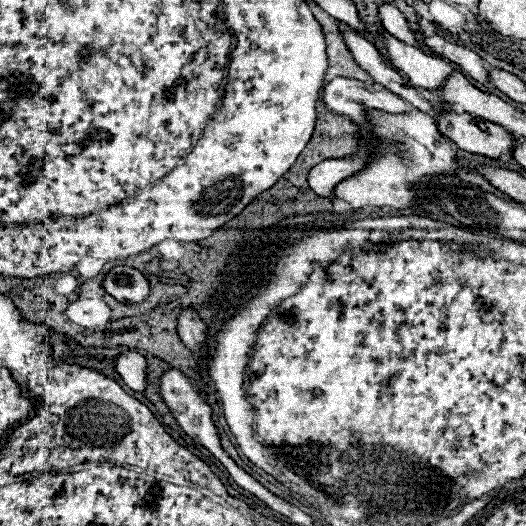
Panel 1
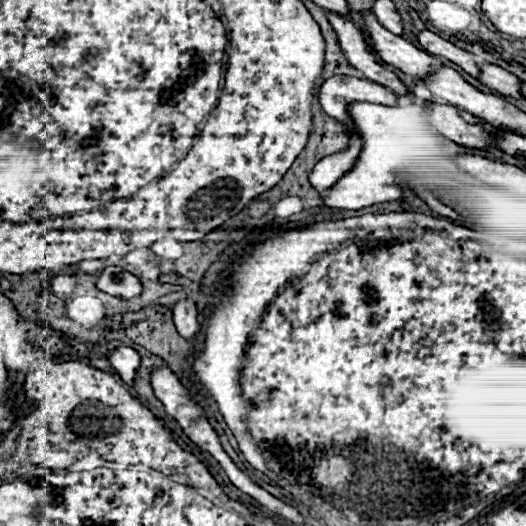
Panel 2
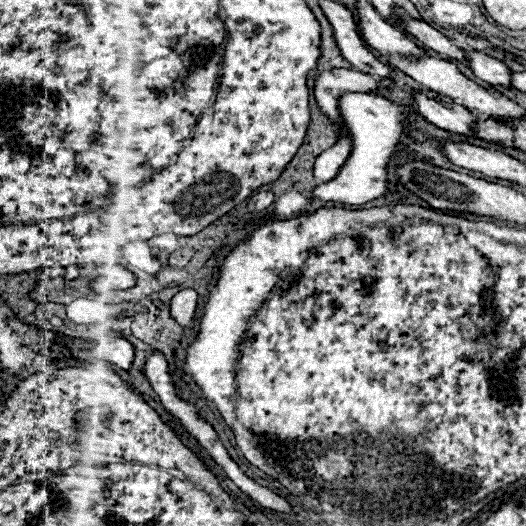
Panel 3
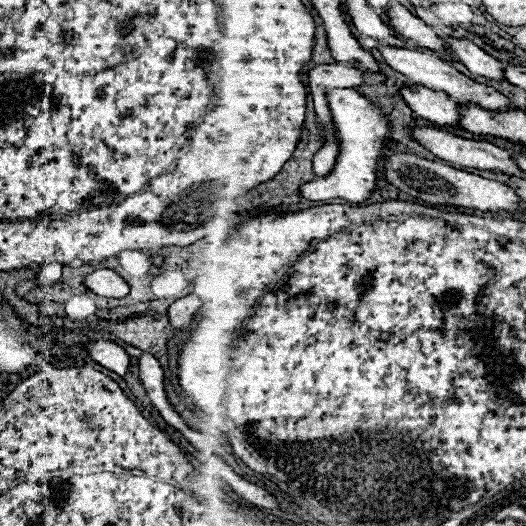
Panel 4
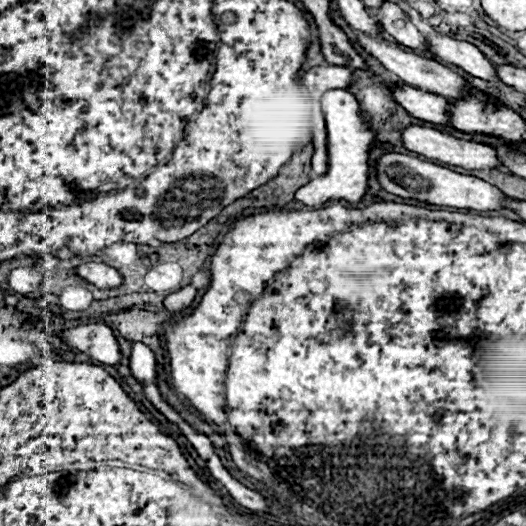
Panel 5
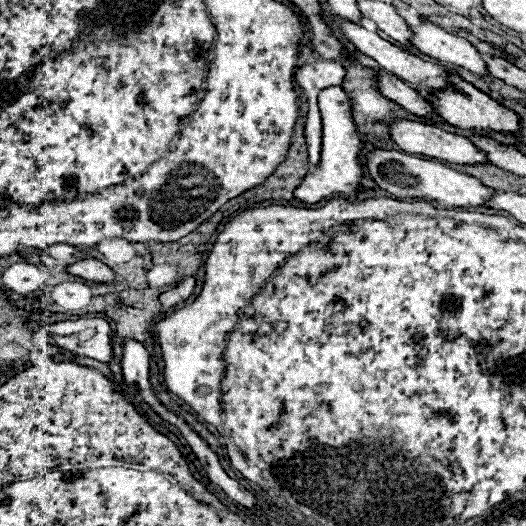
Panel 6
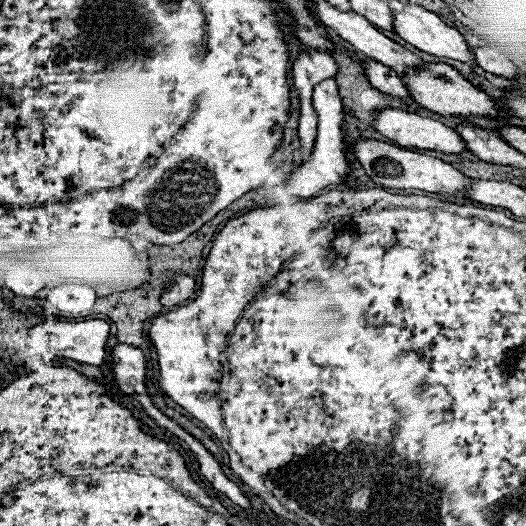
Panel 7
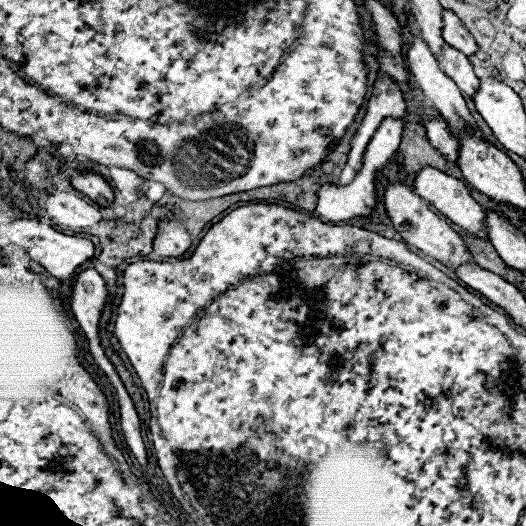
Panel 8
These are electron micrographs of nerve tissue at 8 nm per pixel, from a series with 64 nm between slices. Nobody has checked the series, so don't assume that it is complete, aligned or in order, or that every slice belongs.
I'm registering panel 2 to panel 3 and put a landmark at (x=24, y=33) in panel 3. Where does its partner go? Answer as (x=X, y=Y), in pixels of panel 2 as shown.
(x=25, y=28)

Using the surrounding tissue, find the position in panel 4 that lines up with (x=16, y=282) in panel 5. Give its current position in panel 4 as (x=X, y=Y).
(x=16, y=287)

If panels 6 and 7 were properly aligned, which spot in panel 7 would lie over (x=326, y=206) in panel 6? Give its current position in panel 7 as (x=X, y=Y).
(x=323, y=202)

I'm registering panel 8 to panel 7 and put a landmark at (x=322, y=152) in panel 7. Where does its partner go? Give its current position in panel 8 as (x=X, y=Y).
(x=363, y=190)

